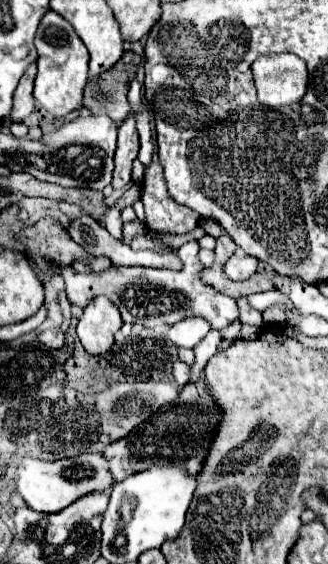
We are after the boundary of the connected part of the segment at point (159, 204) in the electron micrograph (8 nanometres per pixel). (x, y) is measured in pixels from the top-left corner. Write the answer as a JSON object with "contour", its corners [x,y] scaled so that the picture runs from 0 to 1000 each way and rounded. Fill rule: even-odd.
{"contour":[[[479,275],[466,278],[460,296],[442,303],[430,356],[442,363],[442,392],[466,410],[497,413],[576,413],[607,399],[607,381],[576,367],[546,363],[509,342],[497,296],[485,293]]]}

